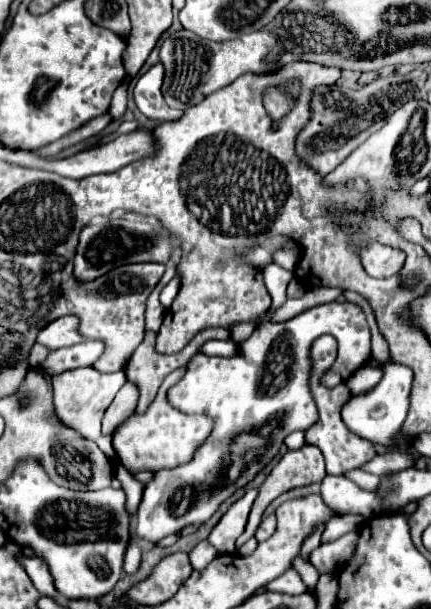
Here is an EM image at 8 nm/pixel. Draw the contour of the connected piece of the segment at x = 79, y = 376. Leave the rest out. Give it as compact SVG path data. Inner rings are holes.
M91 366L67 370L53 376L53 399L57 416L71 428L81 432L85 438L96 440L99 448L114 461L116 453L112 445L112 437L101 433L101 418L125 382L127 382L125 372L103 374Z

